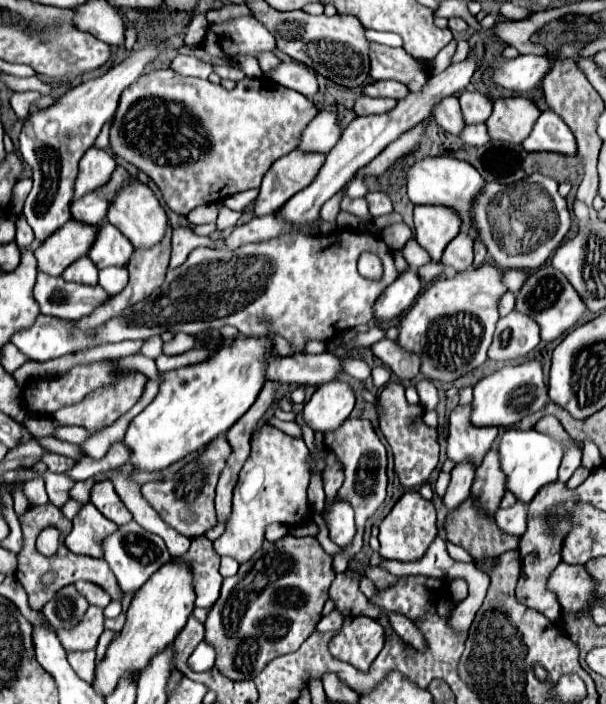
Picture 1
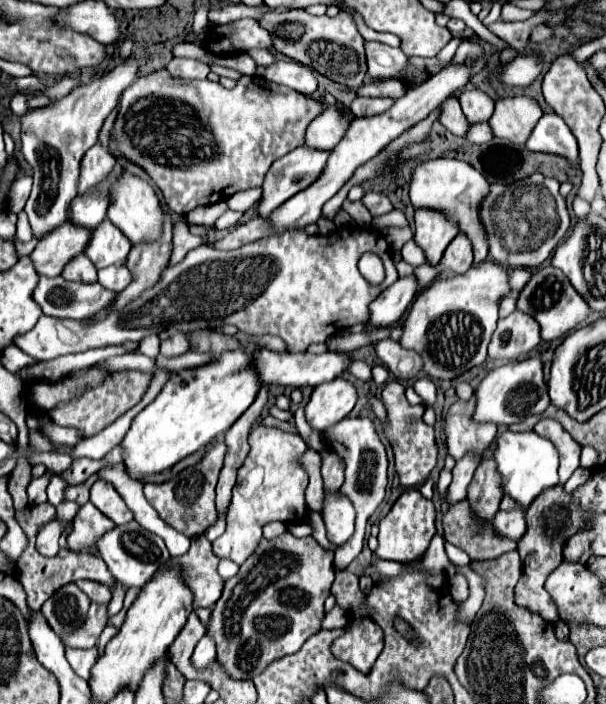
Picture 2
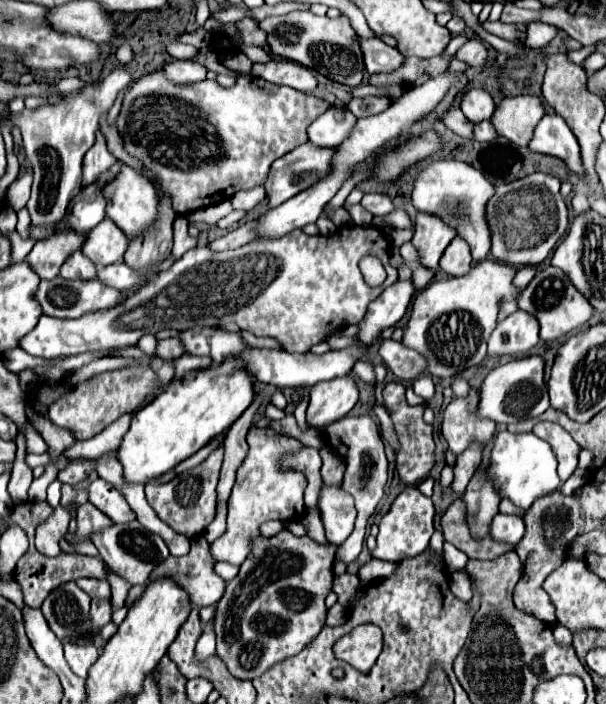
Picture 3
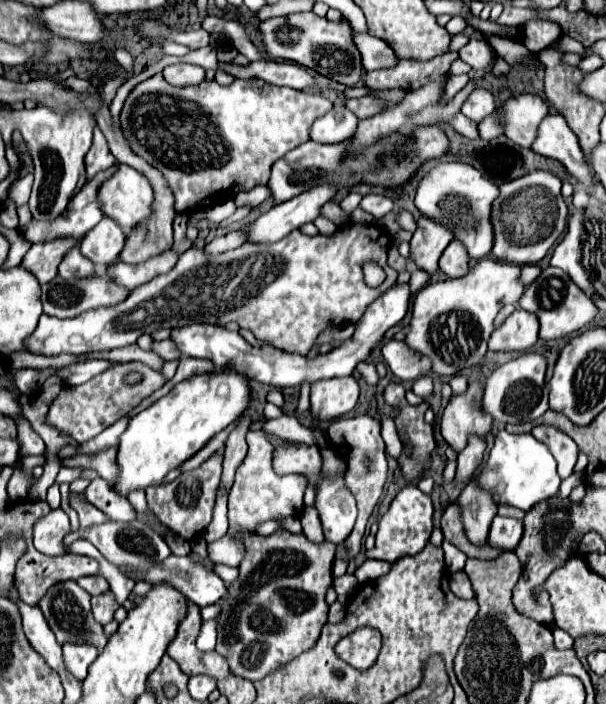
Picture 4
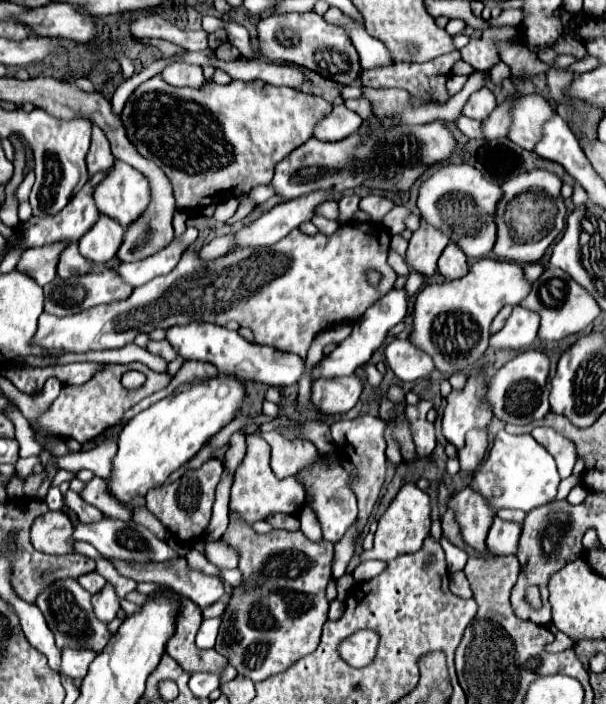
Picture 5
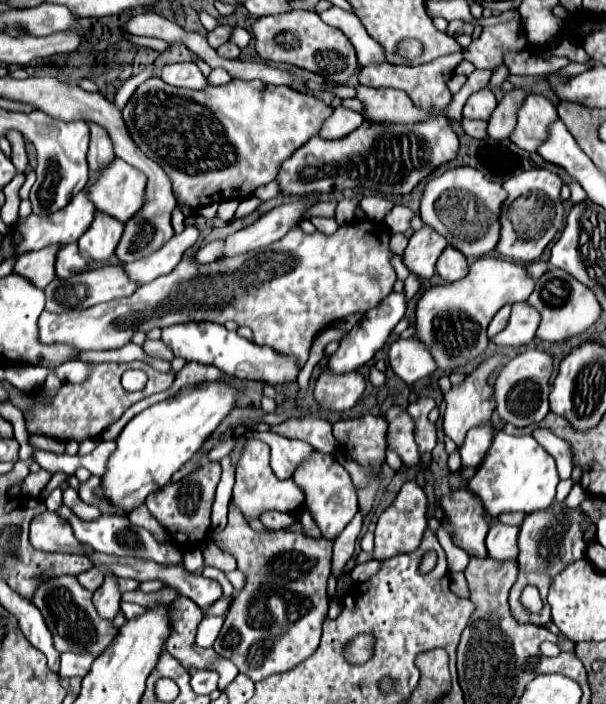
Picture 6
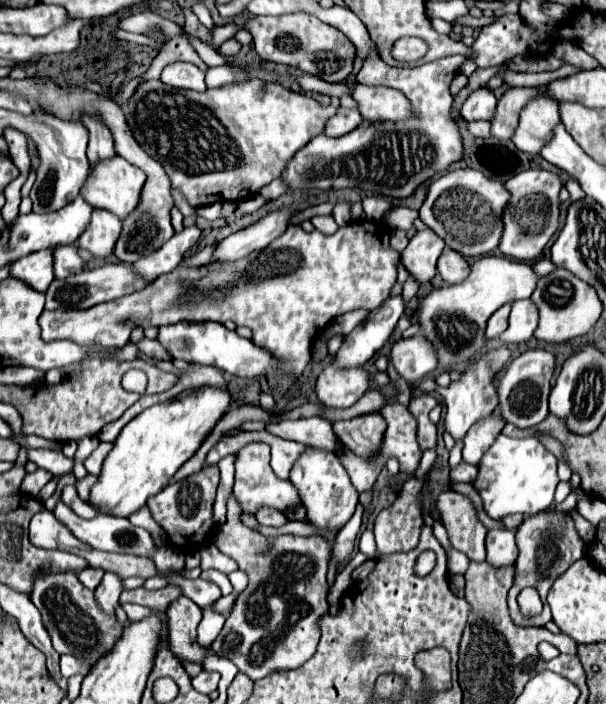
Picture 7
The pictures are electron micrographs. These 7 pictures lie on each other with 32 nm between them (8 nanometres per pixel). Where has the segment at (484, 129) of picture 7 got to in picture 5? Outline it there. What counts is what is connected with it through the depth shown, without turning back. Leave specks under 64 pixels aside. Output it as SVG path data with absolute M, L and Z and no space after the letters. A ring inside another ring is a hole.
M460 116L456 120L458 128L468 136L468 138L482 138L482 122L478 120L472 120L472 118L466 118L466 116Z

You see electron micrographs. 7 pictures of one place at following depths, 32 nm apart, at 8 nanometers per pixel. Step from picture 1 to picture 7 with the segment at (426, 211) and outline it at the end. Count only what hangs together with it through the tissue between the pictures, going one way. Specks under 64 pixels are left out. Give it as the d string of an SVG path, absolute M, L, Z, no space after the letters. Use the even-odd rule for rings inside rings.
M430 228L418 232L402 250L402 266L416 282L430 282L436 274L436 262L444 250L444 240Z

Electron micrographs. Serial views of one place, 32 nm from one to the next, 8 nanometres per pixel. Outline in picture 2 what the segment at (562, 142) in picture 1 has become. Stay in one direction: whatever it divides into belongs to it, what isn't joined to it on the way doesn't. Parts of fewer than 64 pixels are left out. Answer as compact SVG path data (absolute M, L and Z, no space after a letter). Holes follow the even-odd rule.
M548 112L544 114L532 136L526 142L526 148L532 152L546 152L546 154L556 154L566 160L570 160L572 166L578 166L578 144L566 122L554 114Z

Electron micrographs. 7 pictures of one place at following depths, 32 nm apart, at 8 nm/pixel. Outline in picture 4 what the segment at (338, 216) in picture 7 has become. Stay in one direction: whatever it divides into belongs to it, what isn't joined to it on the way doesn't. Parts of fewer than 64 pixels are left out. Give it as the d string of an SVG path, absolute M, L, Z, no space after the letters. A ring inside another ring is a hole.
M350 192L350 194L340 202L340 208L344 210L344 214L346 214L346 216L350 216L350 214L352 214L352 210L360 204L360 200L362 200L362 196L360 196L358 192Z

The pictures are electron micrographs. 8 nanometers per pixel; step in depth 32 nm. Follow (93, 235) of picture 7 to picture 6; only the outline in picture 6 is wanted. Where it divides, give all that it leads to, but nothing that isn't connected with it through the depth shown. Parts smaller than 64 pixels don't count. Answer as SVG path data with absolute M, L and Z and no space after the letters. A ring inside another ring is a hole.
M96 212L90 228L78 240L80 252L86 252L96 262L108 260L114 254L116 244L120 242L122 228L124 224L120 220L114 220L114 216Z

